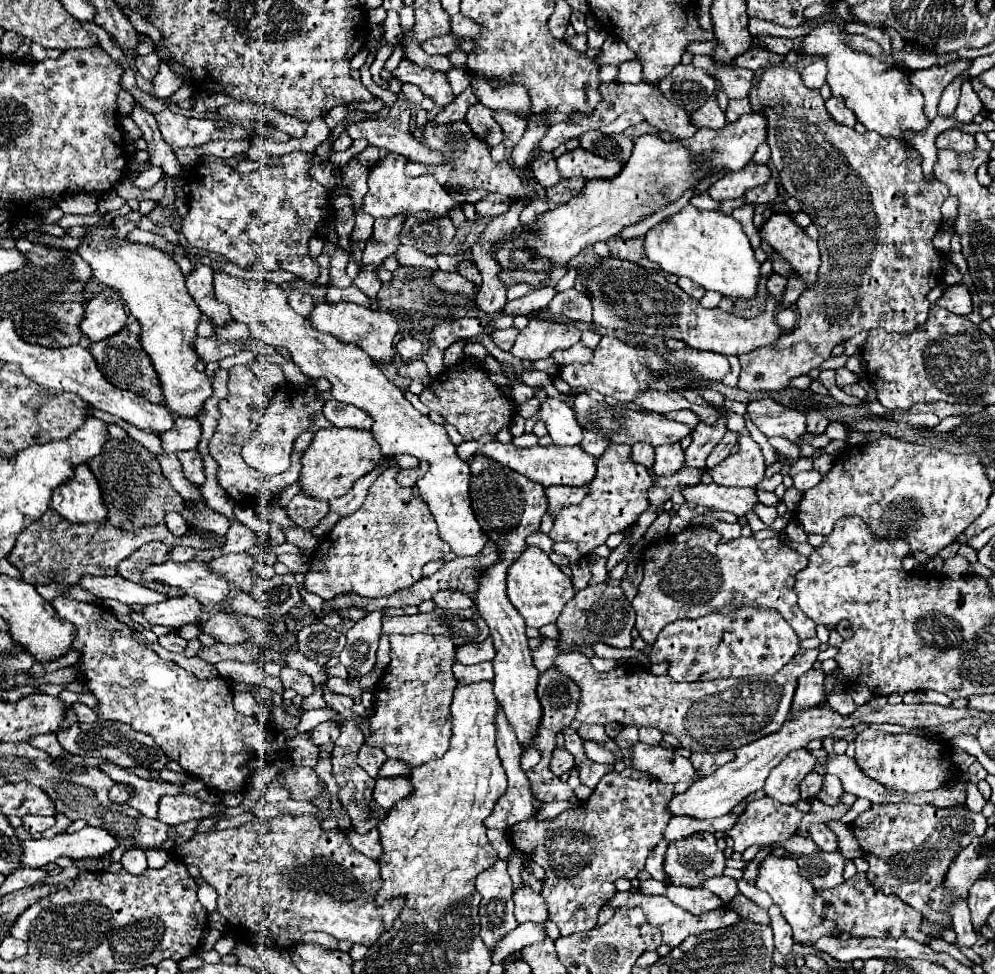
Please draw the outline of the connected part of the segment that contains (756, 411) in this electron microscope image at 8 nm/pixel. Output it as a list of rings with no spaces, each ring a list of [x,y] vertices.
[[[771,397],[747,403],[747,415],[765,437],[785,437],[795,443],[805,433],[805,415]]]

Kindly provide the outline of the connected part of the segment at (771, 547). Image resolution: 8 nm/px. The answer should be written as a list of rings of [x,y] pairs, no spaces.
[[[689,527],[667,539],[675,549],[663,549],[663,539],[649,545],[643,555],[643,581],[633,599],[637,629],[645,643],[653,645],[659,631],[677,619],[699,619],[709,613],[731,613],[741,607],[767,607],[779,611],[799,639],[815,637],[815,621],[797,605],[795,573],[807,567],[809,559],[777,539],[755,541],[739,537],[721,545],[717,531]]]

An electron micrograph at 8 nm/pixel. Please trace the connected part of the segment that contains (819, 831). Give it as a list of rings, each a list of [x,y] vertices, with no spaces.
[[[813,825],[813,829],[811,829],[811,839],[815,841],[815,845],[819,847],[819,849],[823,849],[823,851],[833,851],[833,849],[837,849],[837,845],[835,845],[835,835],[833,835],[833,831],[827,827],[827,825]]]

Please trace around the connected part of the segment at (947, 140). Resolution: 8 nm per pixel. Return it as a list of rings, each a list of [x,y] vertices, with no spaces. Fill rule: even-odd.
[[[947,129],[937,137],[937,147],[939,149],[951,149],[957,153],[971,153],[977,149],[975,137],[961,131],[961,129]]]

